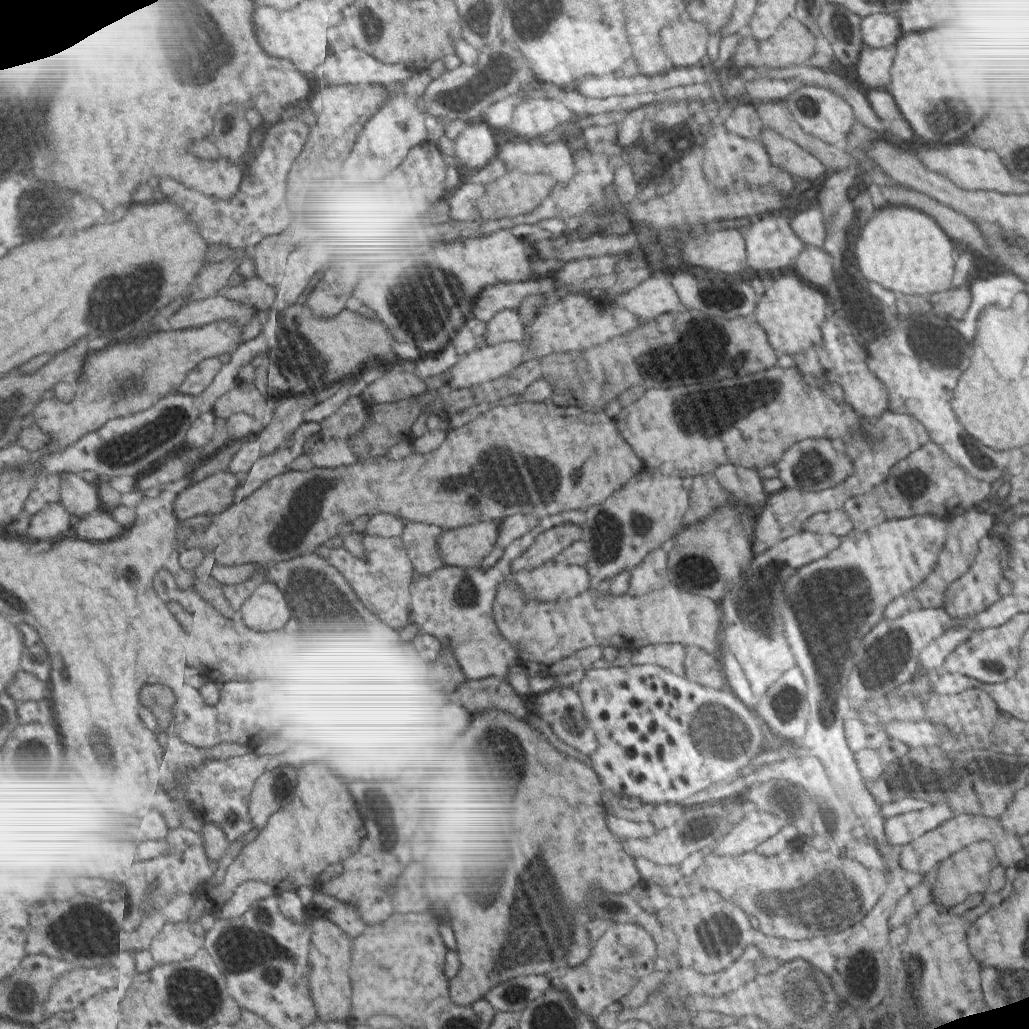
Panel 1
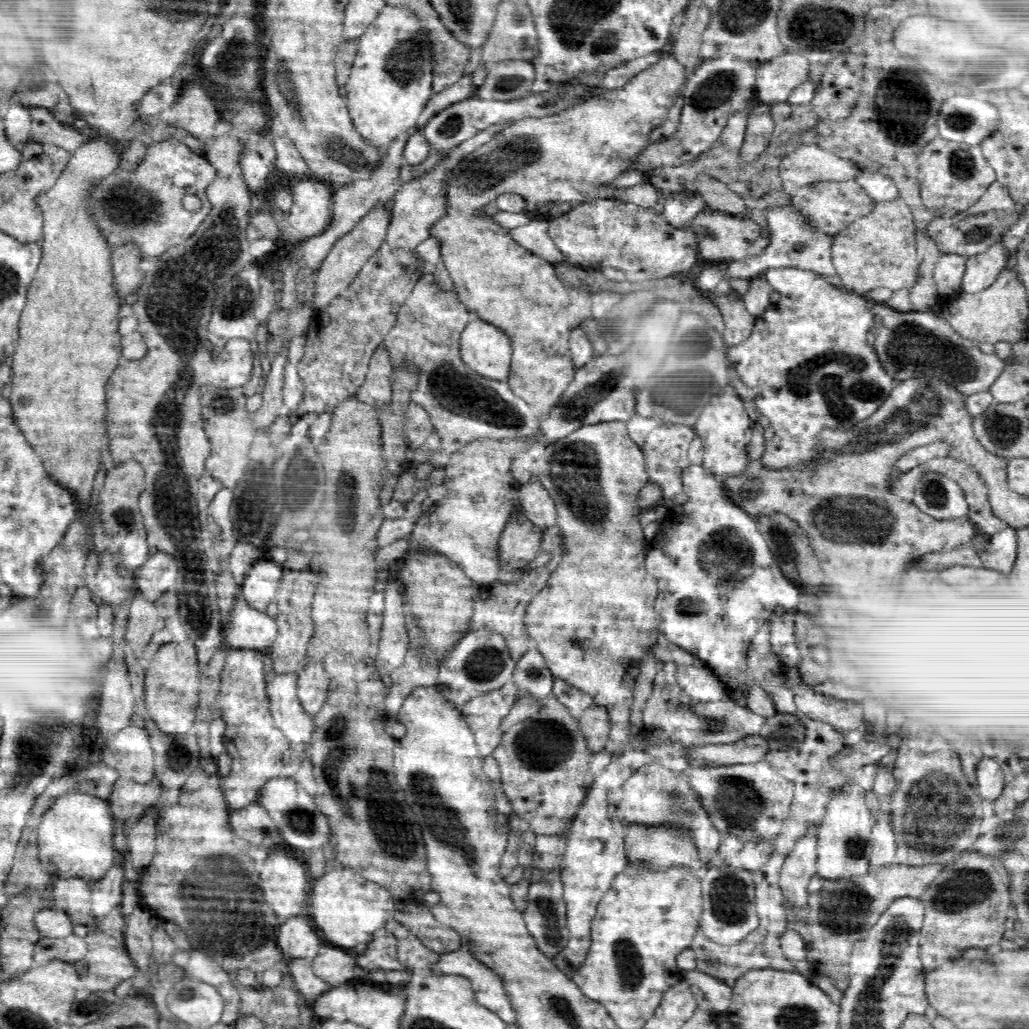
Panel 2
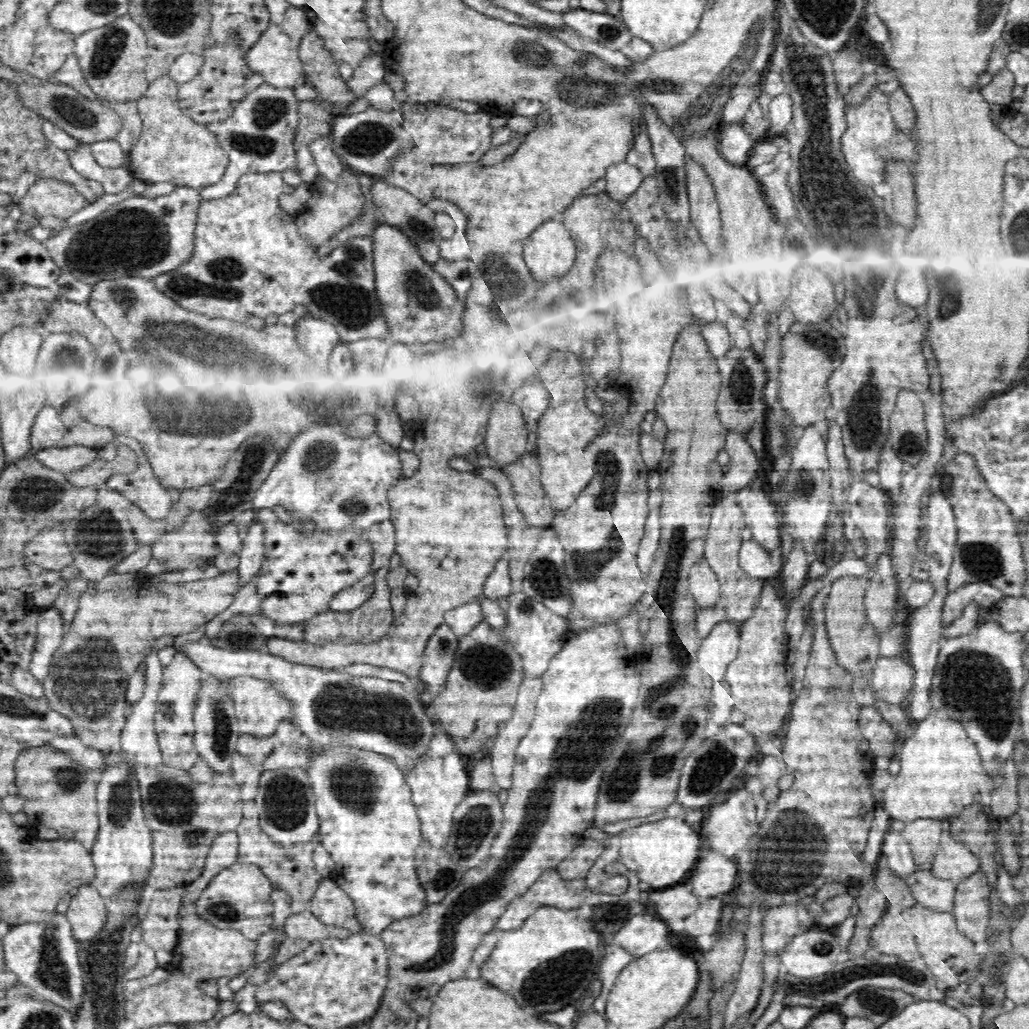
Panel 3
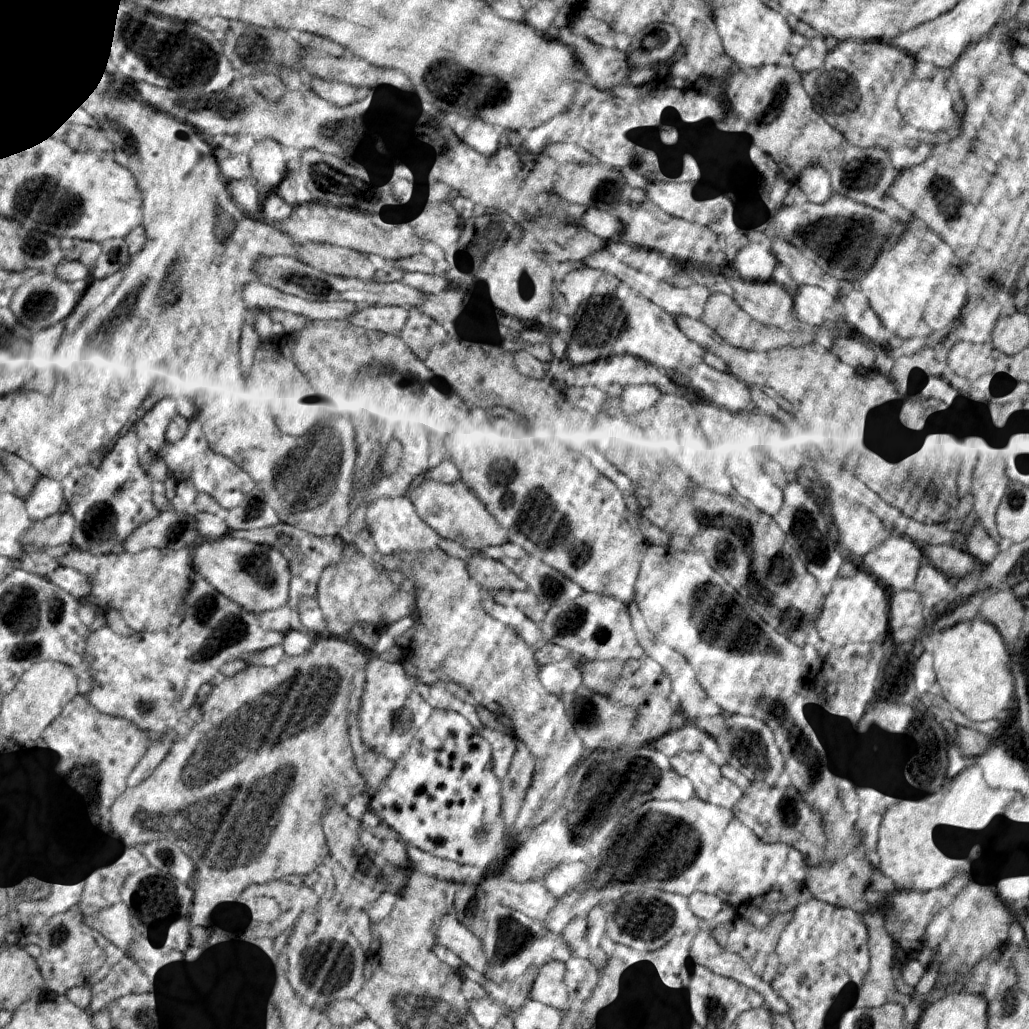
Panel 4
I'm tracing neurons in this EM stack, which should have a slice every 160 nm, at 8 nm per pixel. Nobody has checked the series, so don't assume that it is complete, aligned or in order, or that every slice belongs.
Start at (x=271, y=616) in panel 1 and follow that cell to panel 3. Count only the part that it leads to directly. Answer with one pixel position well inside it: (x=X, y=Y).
(x=549, y=252)

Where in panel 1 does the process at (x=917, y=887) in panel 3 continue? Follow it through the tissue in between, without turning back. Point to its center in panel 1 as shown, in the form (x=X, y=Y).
(x=715, y=6)

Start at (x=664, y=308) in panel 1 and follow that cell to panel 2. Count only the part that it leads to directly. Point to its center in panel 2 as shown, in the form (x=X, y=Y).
(x=286, y=711)

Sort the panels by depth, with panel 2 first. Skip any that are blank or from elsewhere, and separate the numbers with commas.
2, 3, 4, 1

